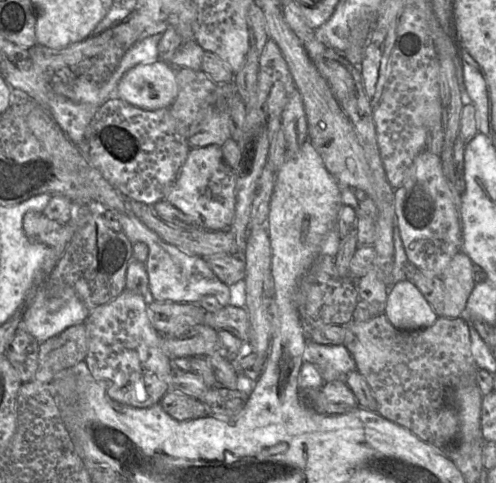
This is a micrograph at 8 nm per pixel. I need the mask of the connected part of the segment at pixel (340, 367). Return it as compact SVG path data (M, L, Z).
M303 324L305 347L304 362L315 365L323 375L324 366L332 366L340 374L347 374L356 370L355 361L344 344L323 345L312 341L309 332L312 329L309 325Z

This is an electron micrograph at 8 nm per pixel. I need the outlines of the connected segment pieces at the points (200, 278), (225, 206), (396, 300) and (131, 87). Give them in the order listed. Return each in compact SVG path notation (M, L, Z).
M121 213L123 232L132 244L143 242L149 248L145 263L151 297L157 301L198 303L206 295L214 295L223 306L231 304L230 286L222 282L208 266L205 258L190 254L165 242L156 232L144 225L133 213Z
M222 147L191 148L165 199L202 229L222 231L232 224L236 203L236 176L223 158Z
M409 280L390 287L384 315L402 331L427 328L439 318L420 290Z
M162 60L129 69L116 88L118 98L149 111L170 108L178 92L176 68Z

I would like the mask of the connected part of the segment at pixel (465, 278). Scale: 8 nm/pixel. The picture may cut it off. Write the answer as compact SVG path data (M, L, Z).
M460 250L442 274L444 283L444 310L446 318L463 317L469 296L476 284L473 262Z

